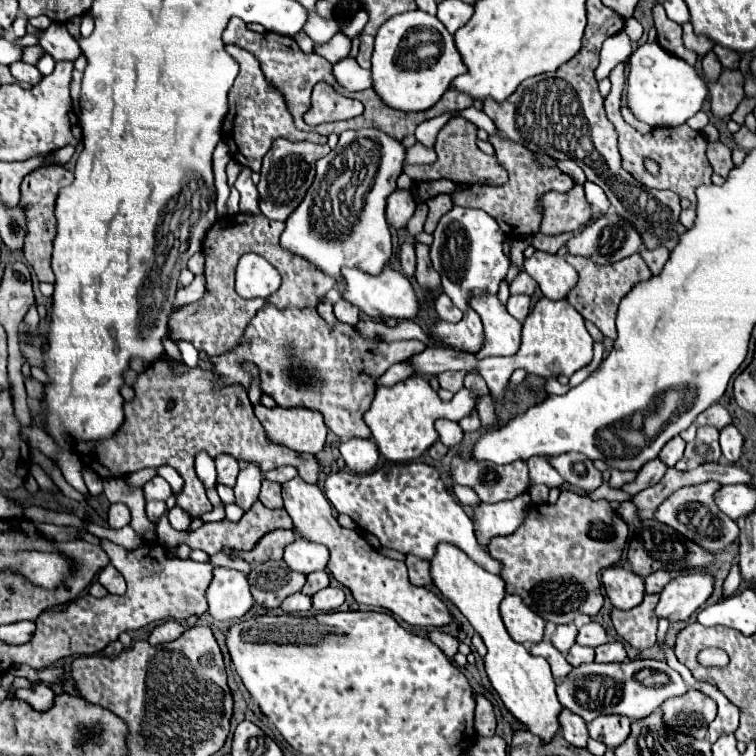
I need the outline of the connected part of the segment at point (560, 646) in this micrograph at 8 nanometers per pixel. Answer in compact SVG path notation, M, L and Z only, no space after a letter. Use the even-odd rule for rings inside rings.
M571 622L571 624L563 624L563 626L557 626L555 634L551 636L551 642L557 650L561 650L563 654L569 652L569 648L575 644L575 636L577 636L577 626Z

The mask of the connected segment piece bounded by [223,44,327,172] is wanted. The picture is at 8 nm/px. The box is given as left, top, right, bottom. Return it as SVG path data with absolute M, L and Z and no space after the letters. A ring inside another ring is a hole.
M227 44L225 50L241 66L233 88L229 90L229 112L227 112L227 118L225 118L227 122L225 122L225 128L223 128L223 140L227 142L233 160L237 160L245 168L251 168L253 172L259 172L263 156L271 148L271 142L279 136L289 138L293 142L295 140L309 140L309 142L315 142L315 144L327 142L327 136L297 130L297 126L293 124L293 116L289 114L289 110L285 106L283 94L265 80L261 66L257 64L257 58L253 54L249 54L247 50L243 50L235 44Z

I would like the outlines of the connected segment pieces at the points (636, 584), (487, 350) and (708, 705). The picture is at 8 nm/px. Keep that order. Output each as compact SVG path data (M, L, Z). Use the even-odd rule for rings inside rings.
M611 566L603 572L603 586L611 604L619 610L631 610L643 602L645 582L633 570L623 566Z
M497 294L471 298L469 306L481 316L487 336L487 342L479 352L479 358L517 354L521 344L521 324L507 314Z
M689 690L683 696L669 698L667 702L663 702L661 710L667 726L699 740L707 736L707 726L717 714L715 700L697 690Z

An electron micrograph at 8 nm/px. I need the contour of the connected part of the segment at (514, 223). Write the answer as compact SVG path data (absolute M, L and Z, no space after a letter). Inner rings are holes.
M491 134L489 142L493 144L499 162L509 172L509 180L503 186L465 184L461 190L451 192L453 204L463 206L463 208L485 210L489 216L493 216L499 222L501 230L509 238L529 238L529 236L539 232L539 226L541 226L541 220L543 220L543 208L541 208L541 202L539 202L541 196L549 190L567 192L567 190L573 188L573 180L565 172L561 172L557 166L539 164L535 154L529 148L525 148L523 144L511 142L511 140L507 140L505 136L499 136L499 134Z

